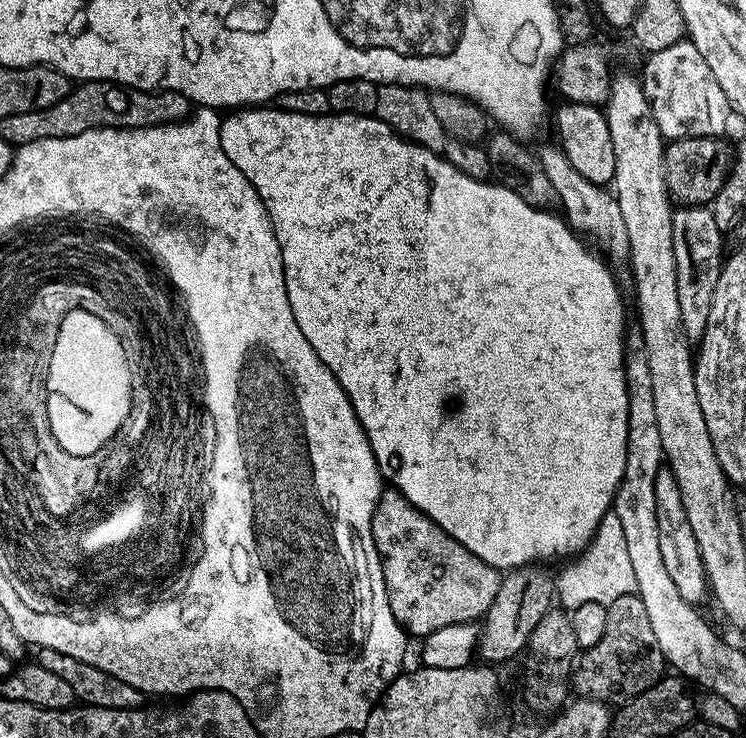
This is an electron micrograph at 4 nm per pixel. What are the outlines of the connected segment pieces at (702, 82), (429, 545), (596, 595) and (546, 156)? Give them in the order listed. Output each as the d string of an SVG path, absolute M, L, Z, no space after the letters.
M685 38L674 42L674 46L666 46L666 50L651 53L647 59L642 75L644 93L665 141L685 140L691 136L723 137L730 117L726 94L722 94L722 86L718 86L710 66L706 66L702 54L698 54L698 46Z
M391 486L381 491L380 501L372 519L372 533L380 555L382 578L390 610L409 637L423 638L446 626L470 624L479 621L488 613L495 596L498 595L501 569L482 562L478 554L470 554L464 541L450 538L446 530L442 530L430 516L422 514L402 493Z
M614 510L603 516L595 532L595 538L584 552L564 567L566 568L561 573L557 573L555 593L559 605L567 611L571 612L578 606L588 604L609 606L622 597L636 593L635 571L632 569L630 553L627 551L622 522Z
M558 144L539 149L538 155L546 176L553 183L554 190L558 190L562 214L573 231L585 237L601 240L603 248L601 251L611 263L627 263L630 240L627 237L626 222L623 221L621 206L617 202L615 193L603 185L594 184L582 177Z

